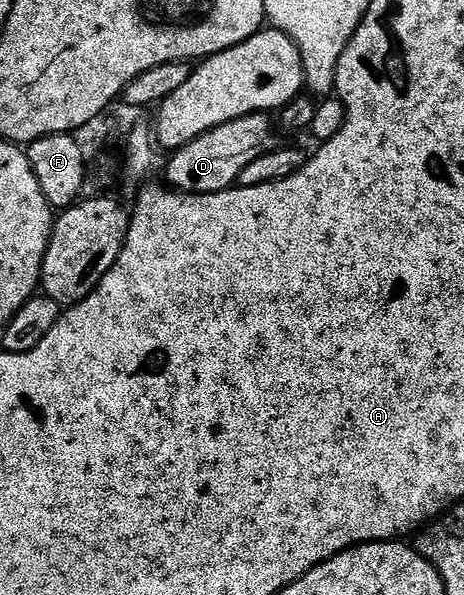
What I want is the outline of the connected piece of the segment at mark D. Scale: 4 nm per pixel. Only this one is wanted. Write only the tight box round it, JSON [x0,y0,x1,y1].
[166,113,277,193]

